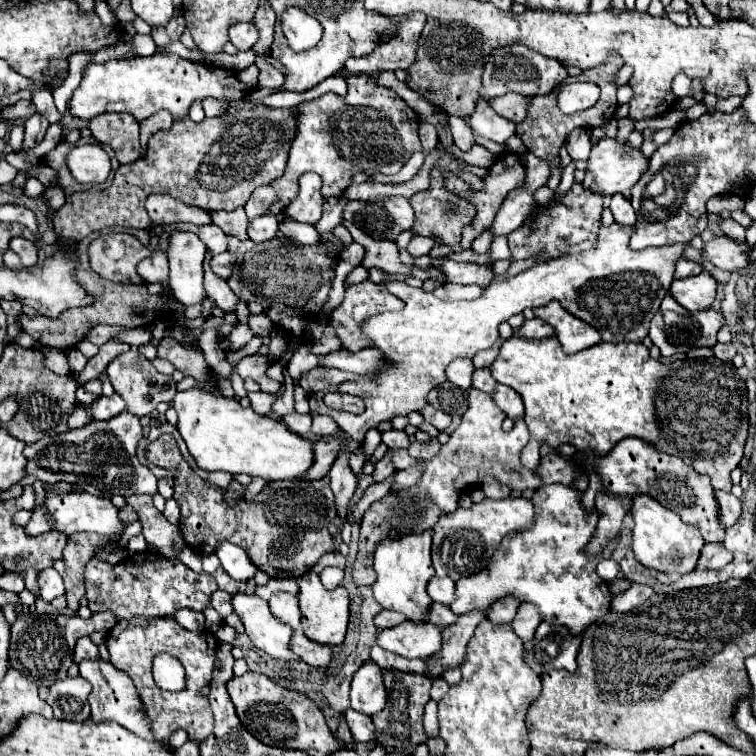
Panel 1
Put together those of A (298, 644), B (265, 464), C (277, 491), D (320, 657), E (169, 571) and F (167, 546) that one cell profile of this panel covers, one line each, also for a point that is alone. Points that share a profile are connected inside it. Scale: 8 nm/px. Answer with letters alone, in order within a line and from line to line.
A D
B
C
E
F

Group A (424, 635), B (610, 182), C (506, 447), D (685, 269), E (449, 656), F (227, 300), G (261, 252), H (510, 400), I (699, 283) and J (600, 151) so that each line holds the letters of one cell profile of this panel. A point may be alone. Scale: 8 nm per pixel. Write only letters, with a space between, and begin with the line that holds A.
A
B J
C
D
E
F
G
H
I

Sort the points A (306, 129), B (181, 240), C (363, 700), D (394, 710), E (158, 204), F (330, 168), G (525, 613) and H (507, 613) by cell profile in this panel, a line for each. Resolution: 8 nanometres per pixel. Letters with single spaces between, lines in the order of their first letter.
A F
B
C
D
E
G
H

